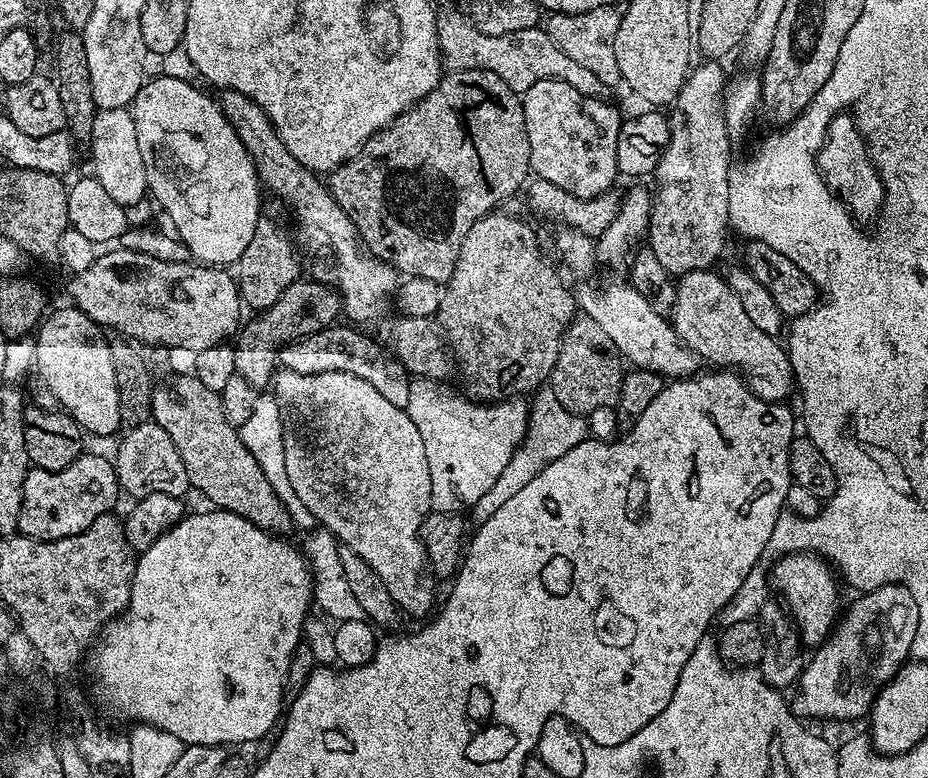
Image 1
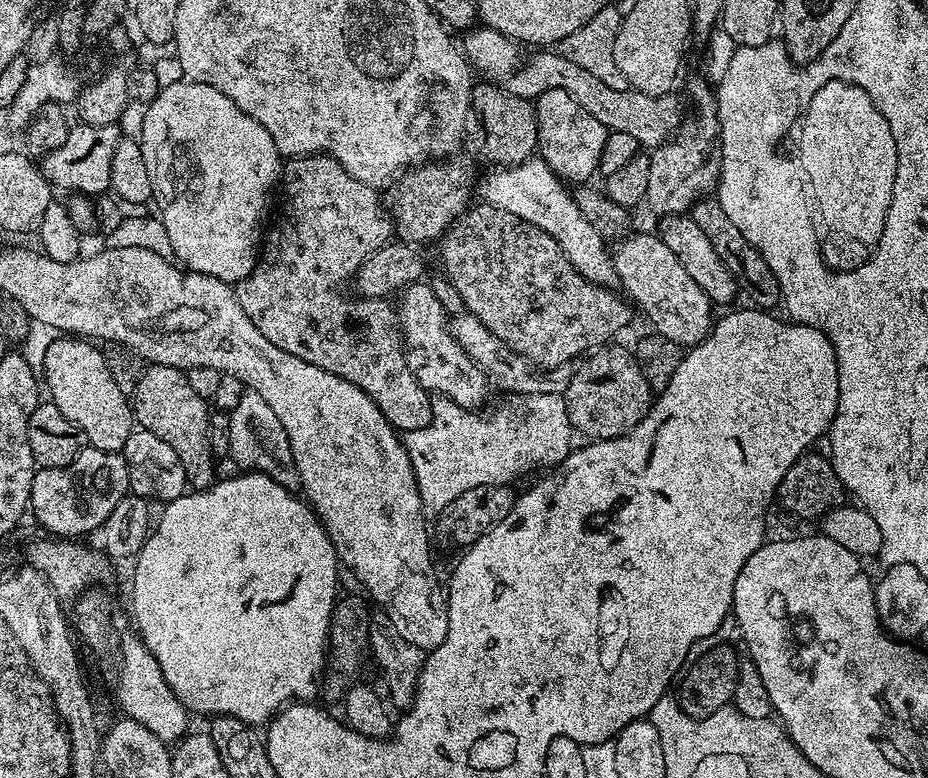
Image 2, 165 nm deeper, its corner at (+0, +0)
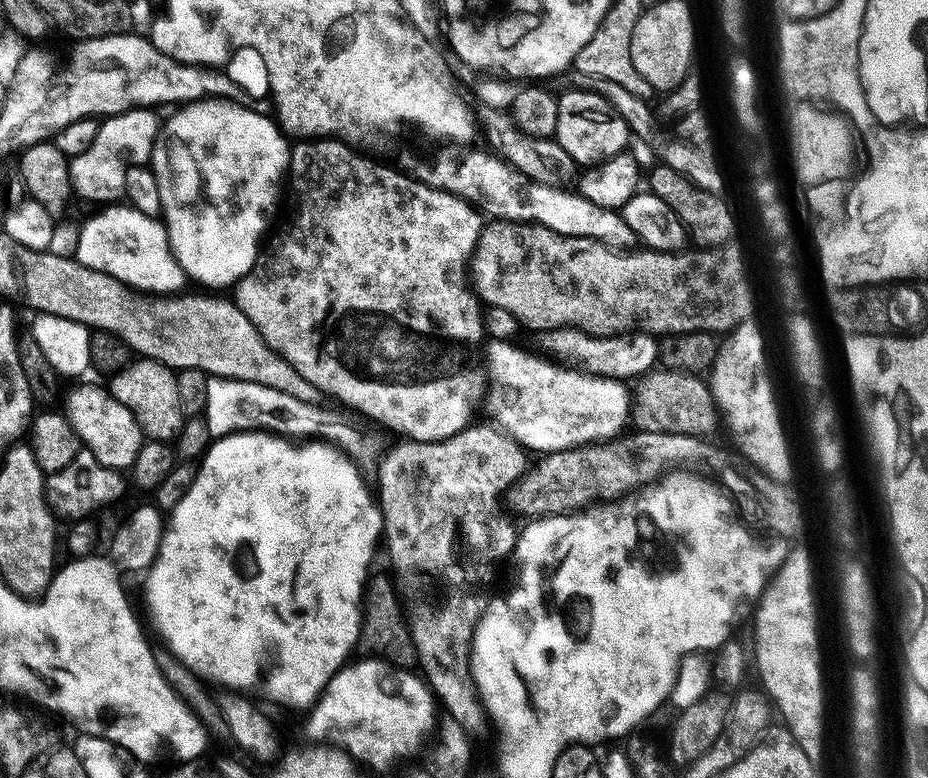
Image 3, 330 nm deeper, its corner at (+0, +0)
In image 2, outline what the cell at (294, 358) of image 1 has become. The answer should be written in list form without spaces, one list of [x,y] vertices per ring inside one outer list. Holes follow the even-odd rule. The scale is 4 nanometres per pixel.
[[[323,154],[289,159],[282,168],[282,188],[283,184],[285,196],[280,217],[273,222],[272,229],[271,224],[267,229],[262,251],[250,274],[235,281],[238,306],[242,306],[246,318],[258,326],[258,331],[274,346],[286,350],[286,354],[322,366],[322,370],[361,388],[397,433],[422,430],[432,417],[433,397],[420,385],[421,377],[410,370],[397,309],[393,305],[391,308],[387,299],[347,296],[340,289],[353,279],[364,260],[393,239],[394,225],[385,205],[380,205],[381,193],[358,182],[335,158]]]

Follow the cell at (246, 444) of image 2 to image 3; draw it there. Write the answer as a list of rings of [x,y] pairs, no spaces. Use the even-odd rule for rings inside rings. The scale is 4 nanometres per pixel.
[[[212,378],[206,386],[206,406],[202,414],[209,424],[212,438],[232,436],[235,432],[267,432],[280,438],[302,436],[298,438],[327,438],[332,442],[340,442],[336,440],[343,438],[343,426],[335,424],[322,409],[314,407],[307,400],[282,394],[282,390],[270,390],[270,386]]]

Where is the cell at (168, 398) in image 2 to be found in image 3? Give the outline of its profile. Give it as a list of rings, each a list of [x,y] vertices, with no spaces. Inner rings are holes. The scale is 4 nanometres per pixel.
[[[147,358],[133,359],[122,371],[111,377],[110,391],[113,398],[122,402],[138,422],[140,431],[152,442],[172,442],[181,433],[185,423],[182,406],[178,402],[178,382],[176,372]]]

